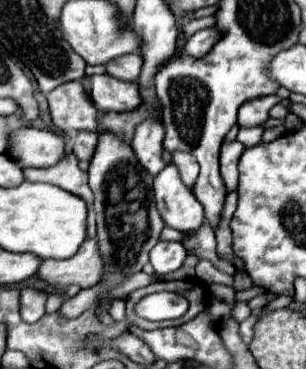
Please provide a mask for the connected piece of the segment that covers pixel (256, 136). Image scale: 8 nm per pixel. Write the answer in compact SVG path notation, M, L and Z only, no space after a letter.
M254 127L254 129L240 129L236 139L244 147L254 147L254 145L258 145L262 141L262 133L264 133L264 129L258 129L258 127Z

